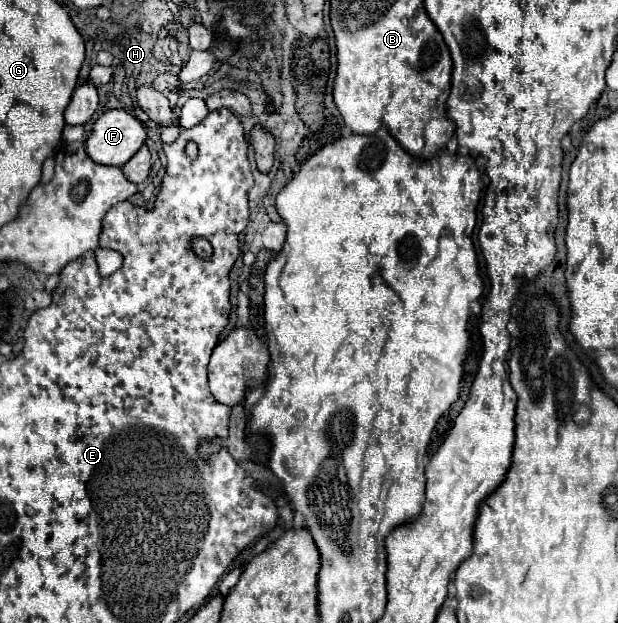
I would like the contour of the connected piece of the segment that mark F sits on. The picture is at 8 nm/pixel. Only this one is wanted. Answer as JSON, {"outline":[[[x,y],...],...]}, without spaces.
{"outline":[[[108,110],[92,126],[86,140],[88,156],[106,166],[124,166],[146,142],[142,122],[126,110]]]}

